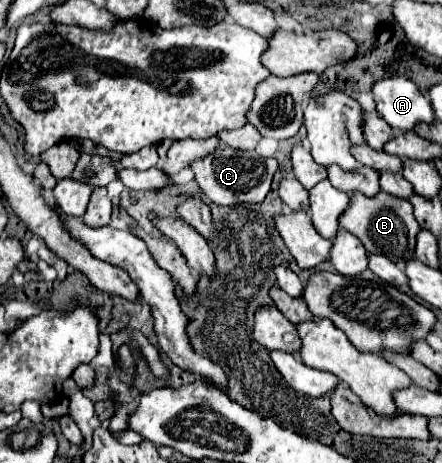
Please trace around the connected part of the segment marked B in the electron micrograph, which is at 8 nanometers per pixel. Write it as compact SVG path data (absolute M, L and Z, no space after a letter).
M354 191L350 195L350 205L348 209L338 217L340 227L356 235L366 251L374 251L378 255L386 255L390 261L394 261L400 269L404 269L406 261L414 257L414 247L416 247L416 235L420 231L418 221L414 219L410 201L388 195L380 191L376 197L366 197L360 191Z

